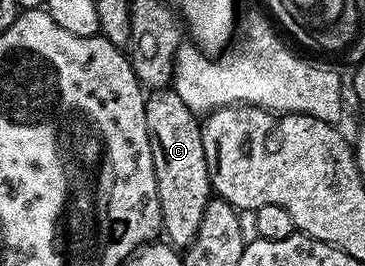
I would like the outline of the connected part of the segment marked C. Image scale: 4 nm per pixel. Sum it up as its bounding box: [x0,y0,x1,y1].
[146,87,212,247]

